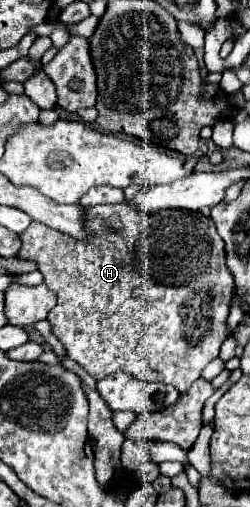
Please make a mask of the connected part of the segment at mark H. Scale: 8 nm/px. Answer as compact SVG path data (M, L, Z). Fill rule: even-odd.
M122 201L116 205L94 205L94 207L82 207L84 209L84 229L88 229L92 235L88 239L72 239L70 235L64 235L56 229L50 229L42 223L32 223L22 235L22 247L16 253L16 259L22 261L34 261L36 269L44 275L44 283L58 293L58 305L48 313L48 321L52 325L52 333L64 343L68 355L96 380L103 379L118 371L123 371L142 379L142 381L162 381L174 385L180 393L188 391L190 385L200 377L200 371L218 357L220 345L230 337L230 329L226 325L230 303L234 297L234 277L230 269L226 267L226 251L224 241L216 233L214 221L208 215L202 215L200 211L190 209L168 209L158 213L144 213L130 201Z

